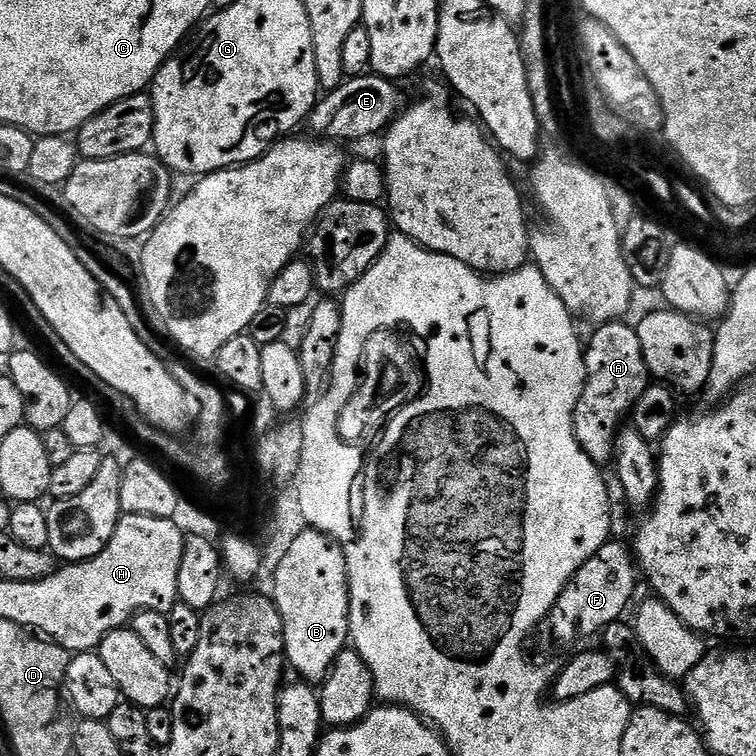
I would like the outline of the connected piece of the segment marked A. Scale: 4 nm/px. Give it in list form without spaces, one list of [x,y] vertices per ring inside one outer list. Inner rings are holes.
[[[601,323],[596,328],[597,332],[586,340],[586,382],[582,398],[578,398],[578,406],[572,411],[572,429],[576,441],[597,466],[603,466],[608,459],[608,463],[613,459],[618,448],[618,433],[629,419],[636,400],[642,398],[650,383],[635,327],[631,323],[624,323]]]

